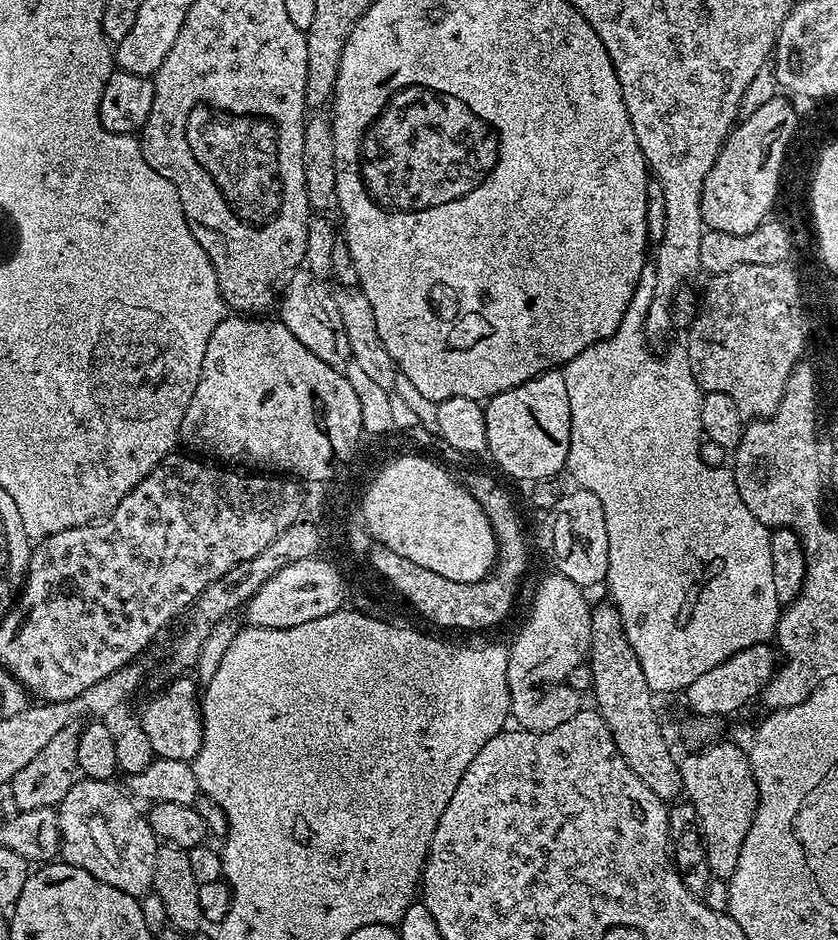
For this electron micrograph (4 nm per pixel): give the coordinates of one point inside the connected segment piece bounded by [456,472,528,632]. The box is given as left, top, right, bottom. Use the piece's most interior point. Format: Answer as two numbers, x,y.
488,602

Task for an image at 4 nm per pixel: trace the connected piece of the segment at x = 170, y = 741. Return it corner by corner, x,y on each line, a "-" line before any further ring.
180,674
172,680
144,708
138,726
146,730
150,746
162,760
193,761
204,745
204,717
202,715
202,696
198,684
188,674

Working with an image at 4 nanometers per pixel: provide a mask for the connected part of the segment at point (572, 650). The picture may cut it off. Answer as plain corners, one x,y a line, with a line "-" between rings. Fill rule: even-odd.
551,574
536,588
532,596
532,609
528,612
528,621
524,629
516,636
516,641
510,644
507,660
507,684
516,684
520,680
520,688
528,688
528,692
552,692
552,688
559,688
567,683
570,674
587,659
591,646
591,612
585,589
576,585
563,575

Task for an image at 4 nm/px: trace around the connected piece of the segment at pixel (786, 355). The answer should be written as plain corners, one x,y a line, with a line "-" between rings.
740,266
740,324
736,324
734,316
732,316
732,306
730,306
730,294
732,294
732,278
730,278
732,270
726,270
726,274
718,274
711,277
707,282
708,289
704,292
704,305
699,305
698,311
695,313
695,319
687,329
688,344
686,343
686,351
688,353
688,361
692,364
692,372
696,375
696,380
700,383
704,392
721,392
722,394
730,394
730,398
734,402
734,406
738,406
738,410
744,415
745,421
751,422
766,416
772,416
774,410
778,410
778,406
782,402
782,394
786,382
790,378
790,374
794,370
796,364
801,363
803,352
806,352
806,345
802,342
802,319
800,309
800,299
797,295
796,277
788,268
781,267
747,267

